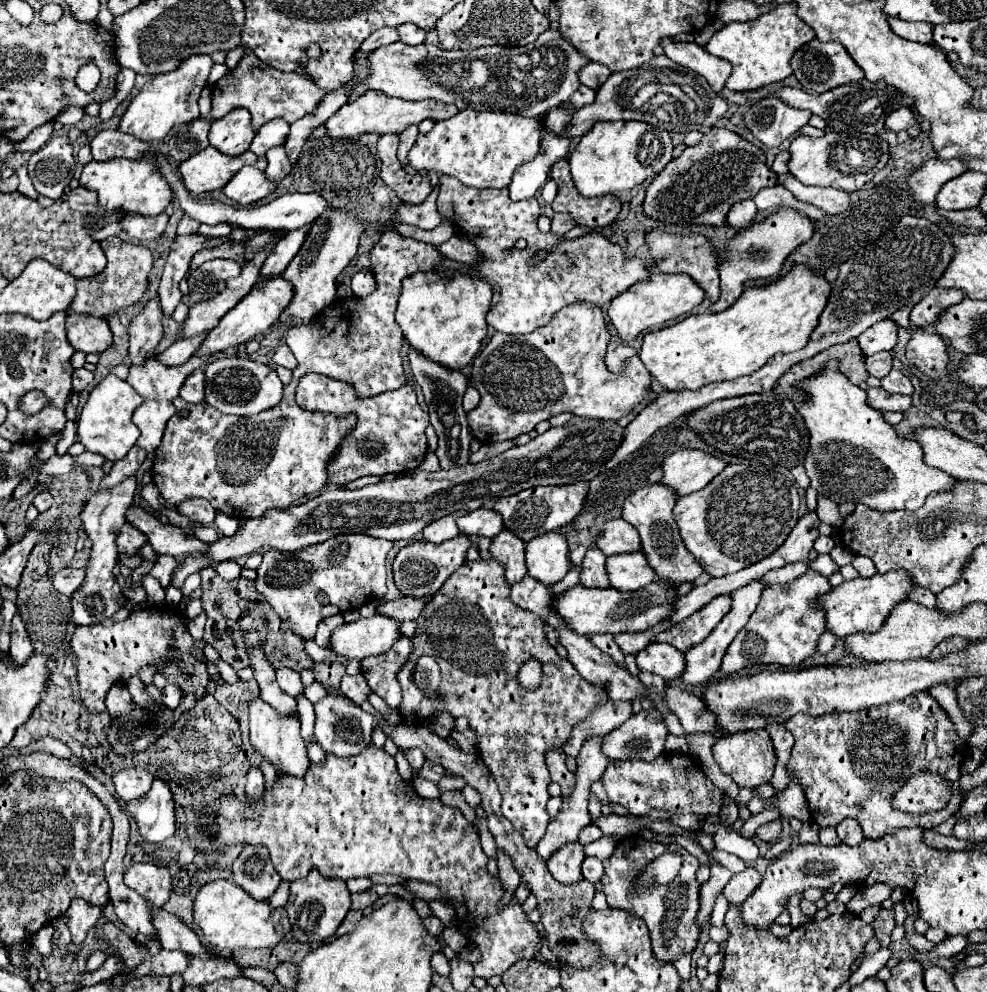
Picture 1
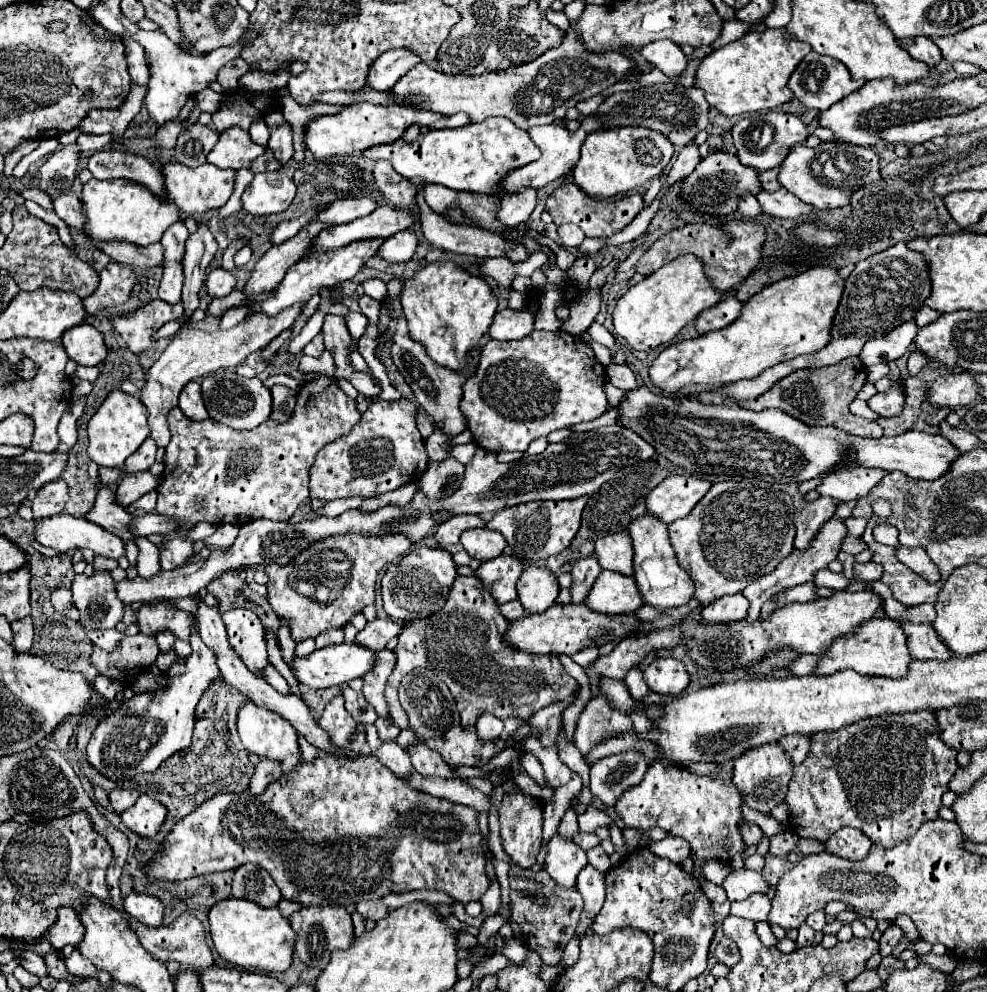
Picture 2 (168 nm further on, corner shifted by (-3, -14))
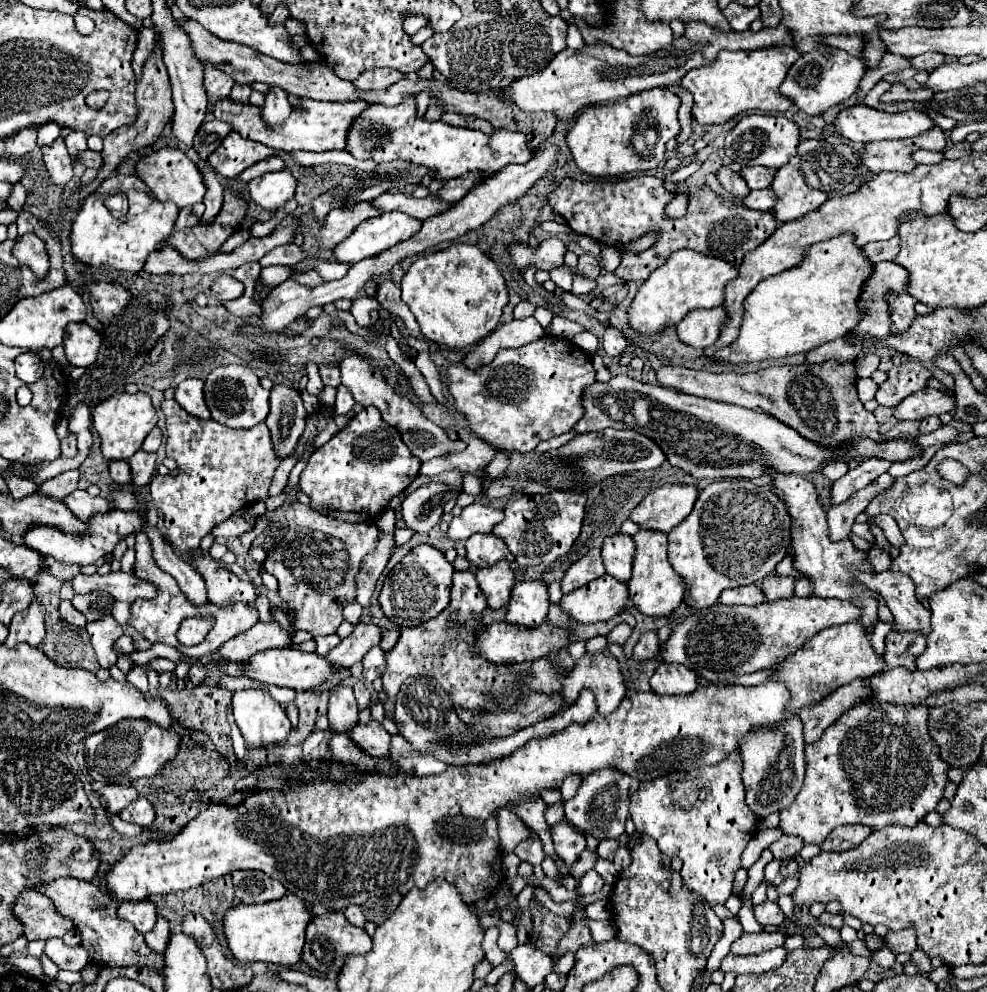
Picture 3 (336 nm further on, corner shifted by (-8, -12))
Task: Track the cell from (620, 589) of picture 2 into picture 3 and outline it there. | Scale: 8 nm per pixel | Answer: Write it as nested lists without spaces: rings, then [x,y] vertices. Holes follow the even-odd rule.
[[[608,574],[564,594],[560,608],[580,624],[606,622],[618,614],[628,602],[628,586]]]

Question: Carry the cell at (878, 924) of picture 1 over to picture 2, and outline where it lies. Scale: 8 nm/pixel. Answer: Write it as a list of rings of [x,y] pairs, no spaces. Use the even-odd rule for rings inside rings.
[[[889,924],[889,928],[883,932],[883,936],[879,940],[881,956],[889,956],[893,952],[893,948],[899,944],[901,936],[903,936],[903,930],[899,926],[895,926],[895,924]]]

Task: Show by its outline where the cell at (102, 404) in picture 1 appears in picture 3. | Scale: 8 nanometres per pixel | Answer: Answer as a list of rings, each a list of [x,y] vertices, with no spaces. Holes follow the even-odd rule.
[[[146,392],[114,394],[112,398],[100,402],[92,410],[92,424],[102,440],[102,454],[108,460],[128,460],[134,452],[140,450],[144,438],[156,426],[156,422],[158,422],[156,410],[154,410],[150,396]]]

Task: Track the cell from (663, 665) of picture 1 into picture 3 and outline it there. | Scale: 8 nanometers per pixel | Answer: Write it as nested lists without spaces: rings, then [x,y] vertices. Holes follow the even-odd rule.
[[[660,664],[650,678],[650,686],[654,692],[662,696],[680,696],[694,692],[698,688],[696,674],[682,664]]]

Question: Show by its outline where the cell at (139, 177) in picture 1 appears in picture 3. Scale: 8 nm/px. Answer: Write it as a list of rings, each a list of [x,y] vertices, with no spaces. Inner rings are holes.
[[[116,174],[102,182],[102,186],[90,198],[86,198],[82,208],[78,210],[72,230],[70,230],[72,256],[78,262],[94,266],[94,268],[108,268],[108,270],[122,270],[122,272],[136,274],[142,270],[148,254],[152,250],[156,250],[160,240],[170,236],[176,216],[178,216],[176,204],[158,202],[150,194],[144,182],[135,174]],[[115,193],[126,194],[126,198],[130,202],[130,210],[126,214],[124,224],[120,220],[114,220],[114,216],[104,205],[104,198]]]

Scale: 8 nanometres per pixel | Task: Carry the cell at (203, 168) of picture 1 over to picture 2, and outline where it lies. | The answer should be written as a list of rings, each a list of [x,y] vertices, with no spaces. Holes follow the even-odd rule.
[[[171,162],[161,166],[165,174],[165,188],[169,202],[179,206],[179,210],[187,212],[189,216],[201,216],[203,212],[211,208],[221,208],[229,200],[229,196],[235,190],[235,170],[221,170],[213,164],[203,164],[199,168],[187,168],[183,164]]]

